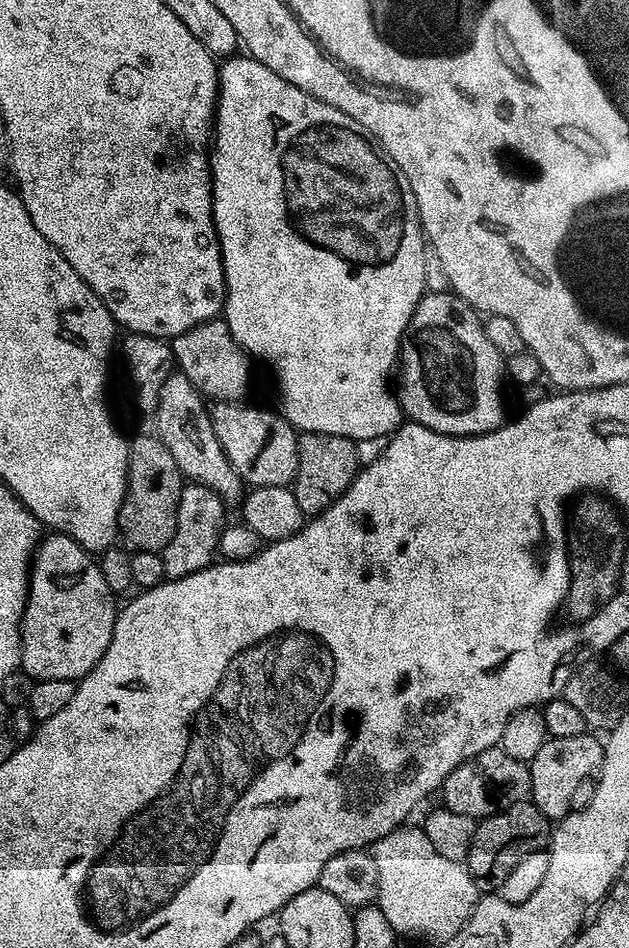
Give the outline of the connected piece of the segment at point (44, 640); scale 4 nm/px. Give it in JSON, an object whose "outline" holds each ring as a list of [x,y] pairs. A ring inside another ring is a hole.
{"outline":[[[48,534],[37,544],[28,578],[28,600],[20,623],[20,668],[33,681],[62,678],[84,679],[106,654],[112,641],[118,615],[117,597],[106,586],[99,563],[78,542],[68,536]]]}

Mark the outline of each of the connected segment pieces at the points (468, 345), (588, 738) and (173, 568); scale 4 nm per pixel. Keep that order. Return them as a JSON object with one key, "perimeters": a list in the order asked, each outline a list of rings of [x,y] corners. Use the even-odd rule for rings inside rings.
{"perimeters":[[[[451,291],[428,292],[418,302],[418,306],[408,323],[408,329],[404,331],[404,340],[400,343],[398,376],[399,372],[400,392],[398,388],[398,399],[403,415],[411,423],[421,424],[438,434],[446,434],[447,436],[481,436],[484,432],[493,432],[495,428],[501,428],[506,422],[506,415],[504,416],[504,384],[506,385],[505,357],[500,356],[498,350],[494,350],[493,344],[490,343],[490,338],[486,338],[483,319],[478,315],[476,309]]],[[[592,734],[575,736],[574,738],[549,738],[534,754],[534,758],[528,764],[532,790],[530,802],[546,814],[549,822],[559,822],[573,811],[572,799],[576,791],[593,778],[599,777],[600,767],[604,765],[604,744],[596,741]]],[[[185,483],[178,498],[176,529],[174,538],[164,548],[164,575],[167,579],[177,580],[186,574],[200,572],[217,559],[220,546],[220,529],[226,523],[224,517],[225,501],[212,488],[201,484]]]]}

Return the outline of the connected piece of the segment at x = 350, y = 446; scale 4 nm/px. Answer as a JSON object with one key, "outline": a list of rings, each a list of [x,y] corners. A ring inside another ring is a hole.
{"outline":[[[305,432],[298,439],[298,470],[296,478],[290,487],[292,493],[298,498],[298,506],[302,506],[305,517],[315,518],[320,513],[325,512],[334,501],[345,492],[354,482],[356,473],[362,467],[362,459],[356,453],[357,441],[348,440],[345,436],[335,436],[334,434],[322,434],[321,432]]]}

